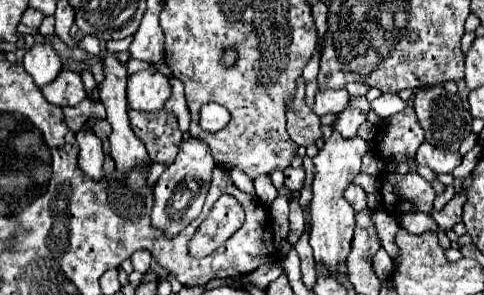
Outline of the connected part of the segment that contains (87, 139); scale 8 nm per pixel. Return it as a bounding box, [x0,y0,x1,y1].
[76,125,102,181]

